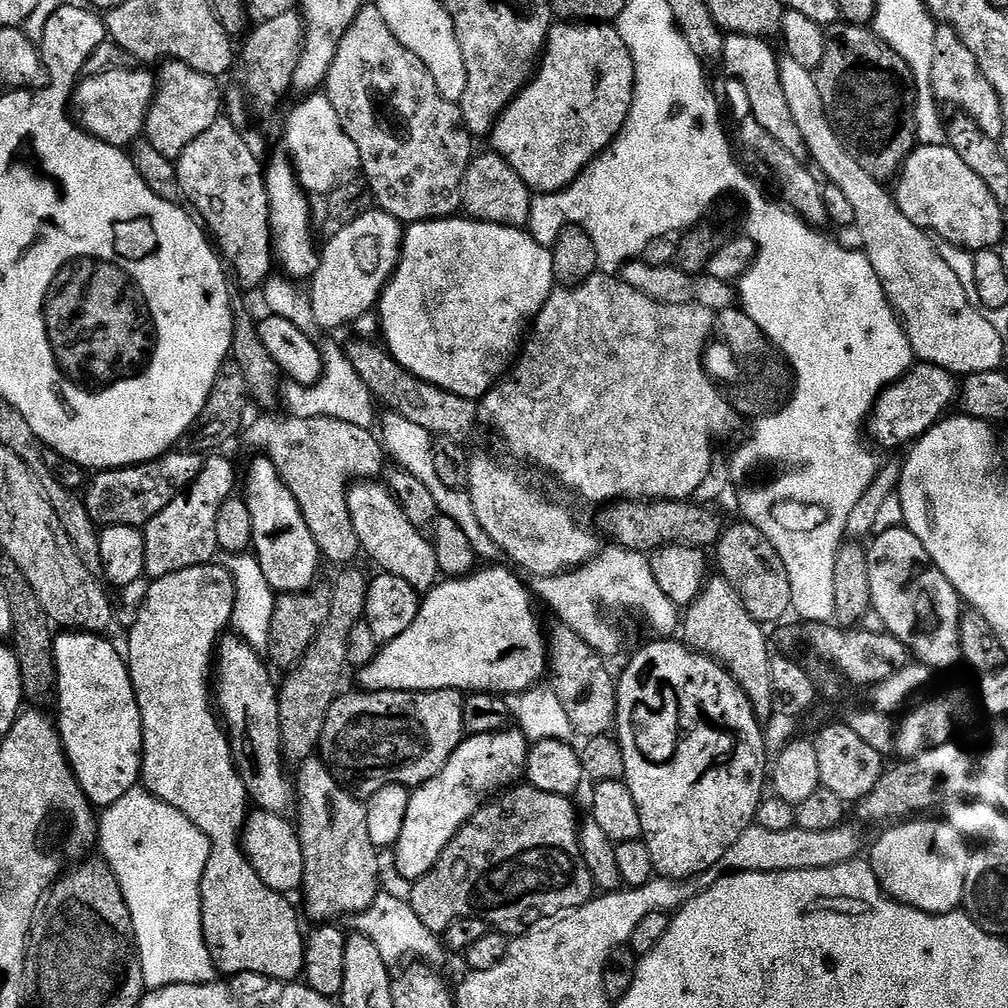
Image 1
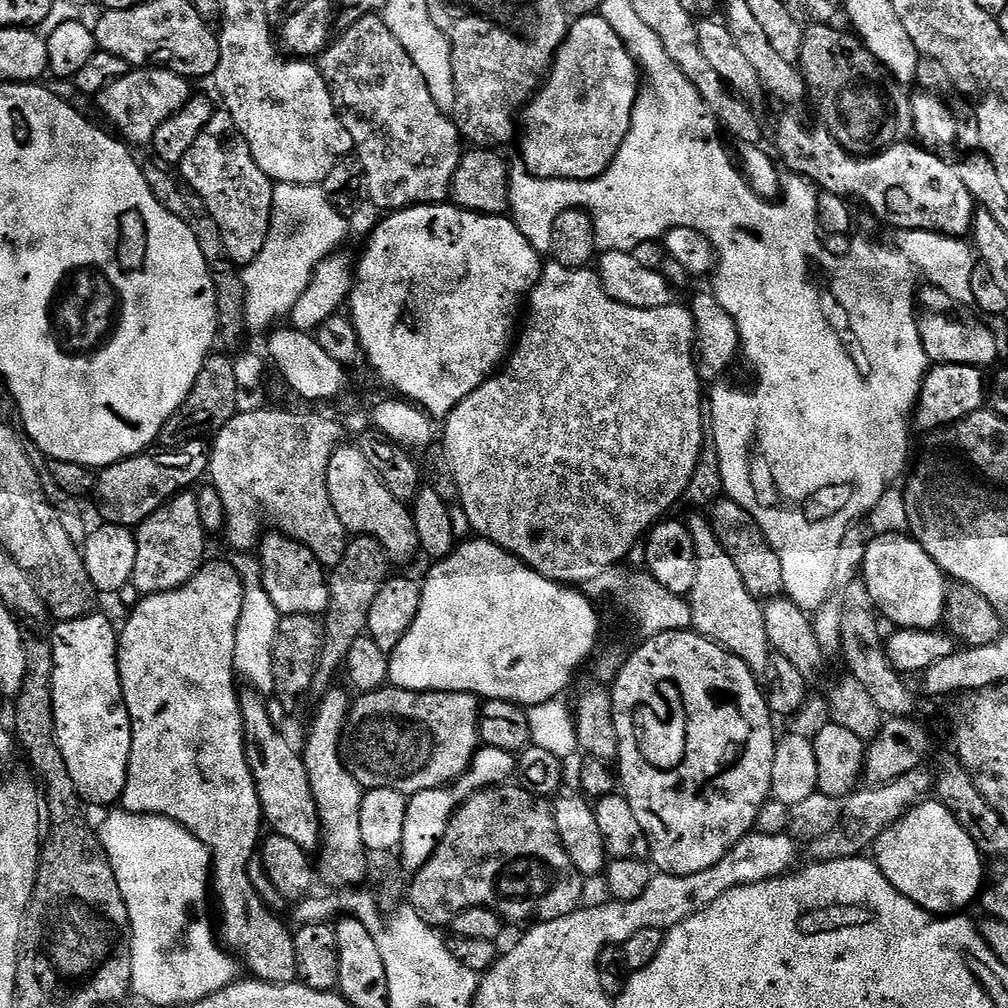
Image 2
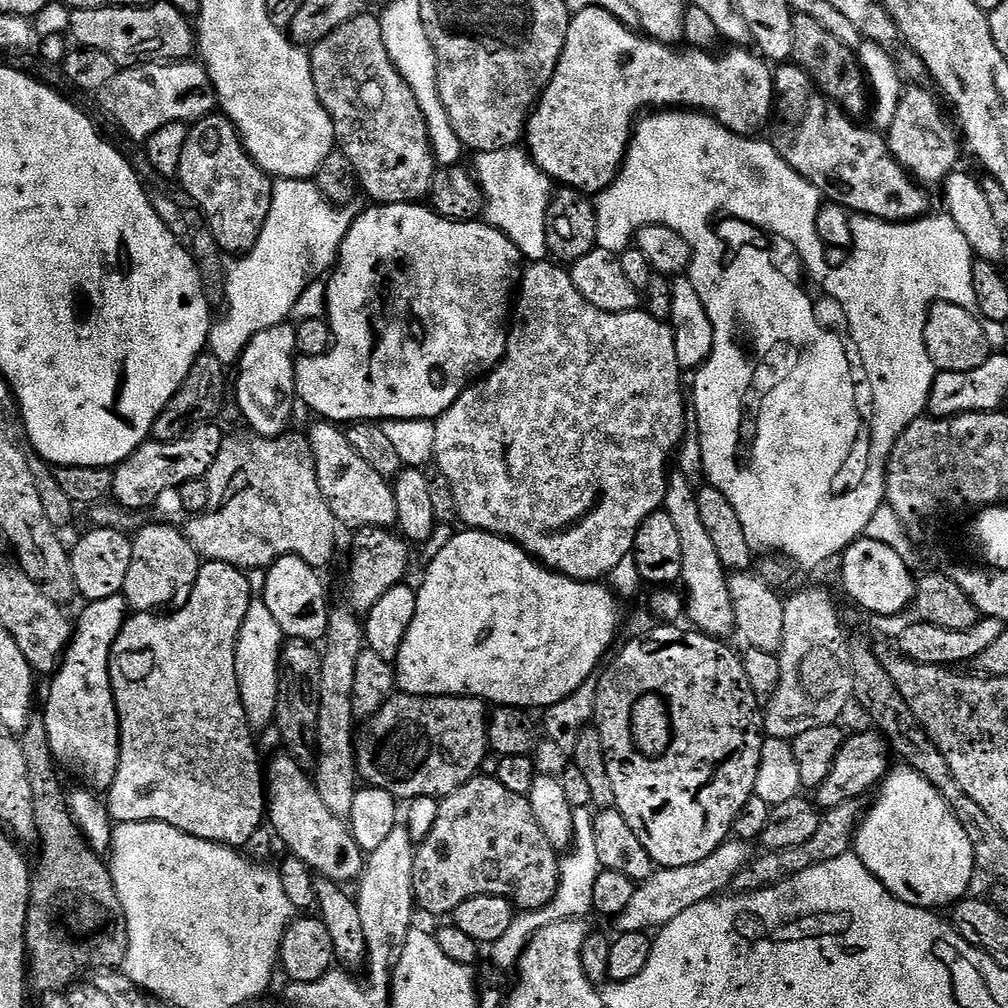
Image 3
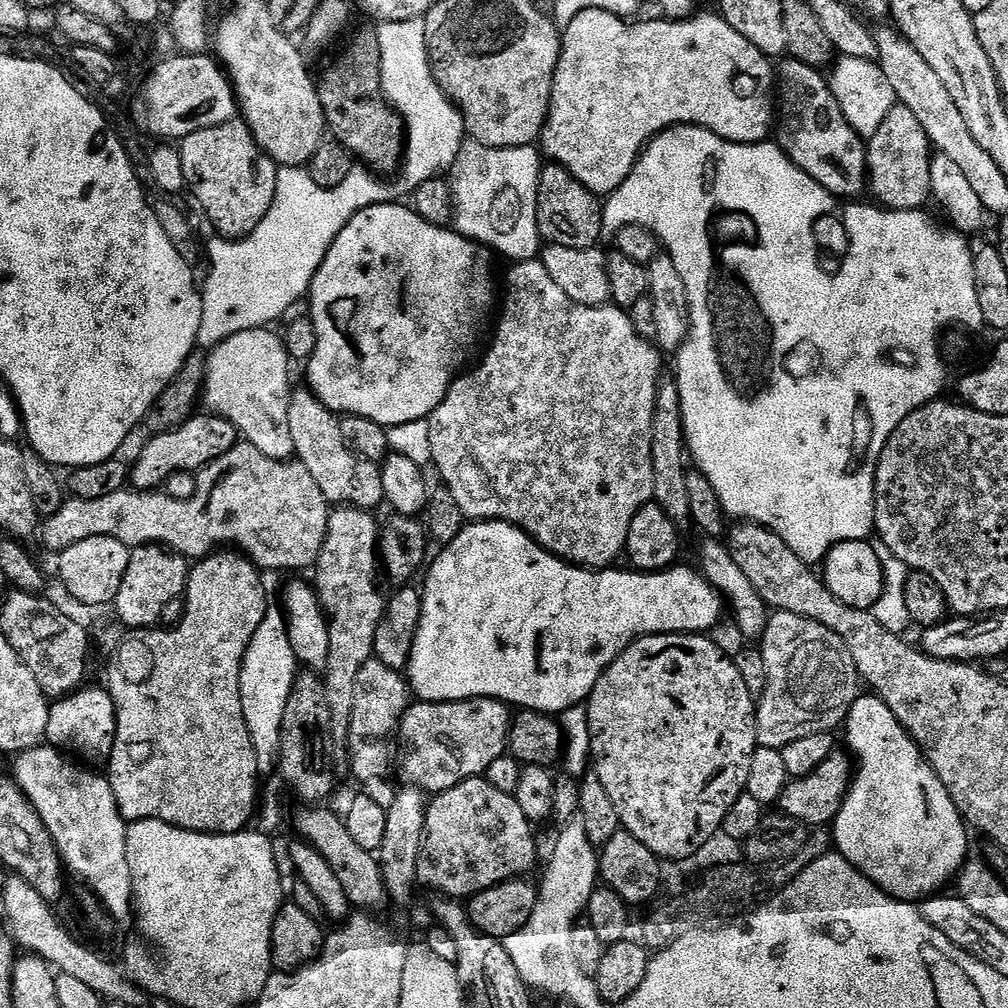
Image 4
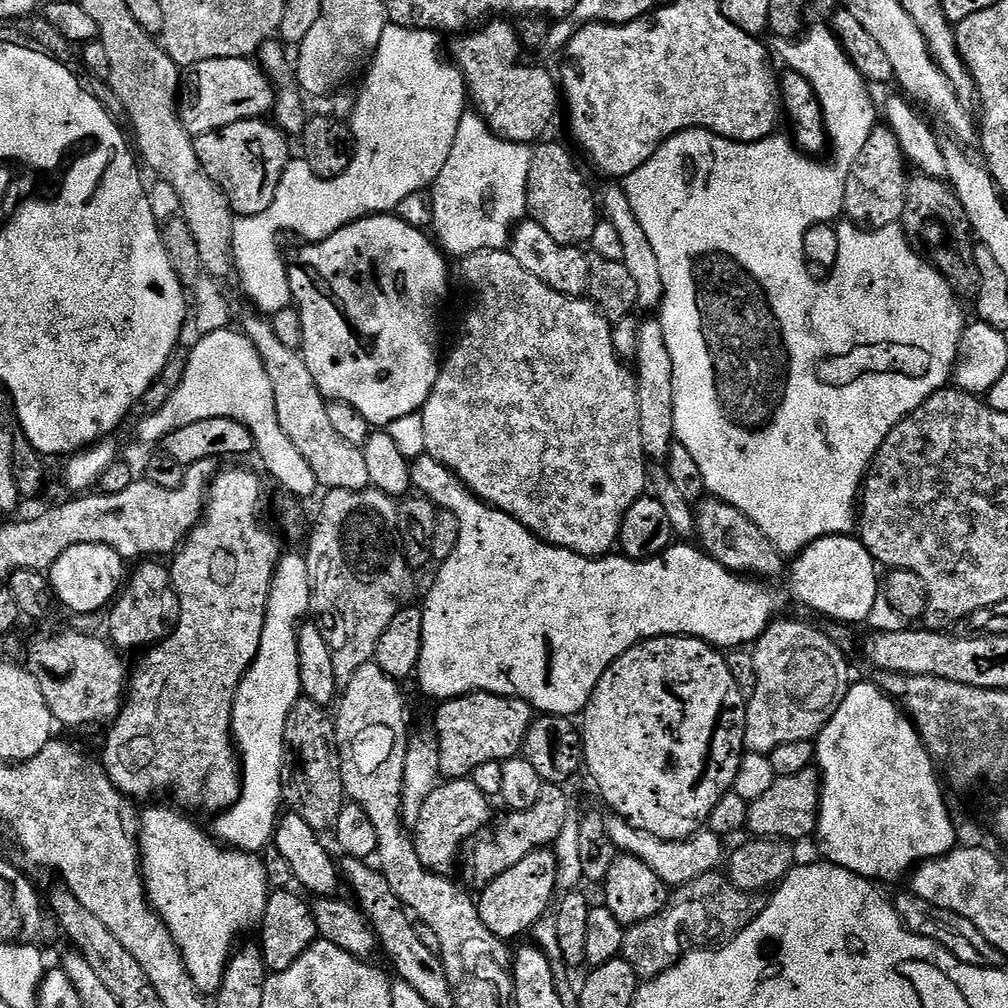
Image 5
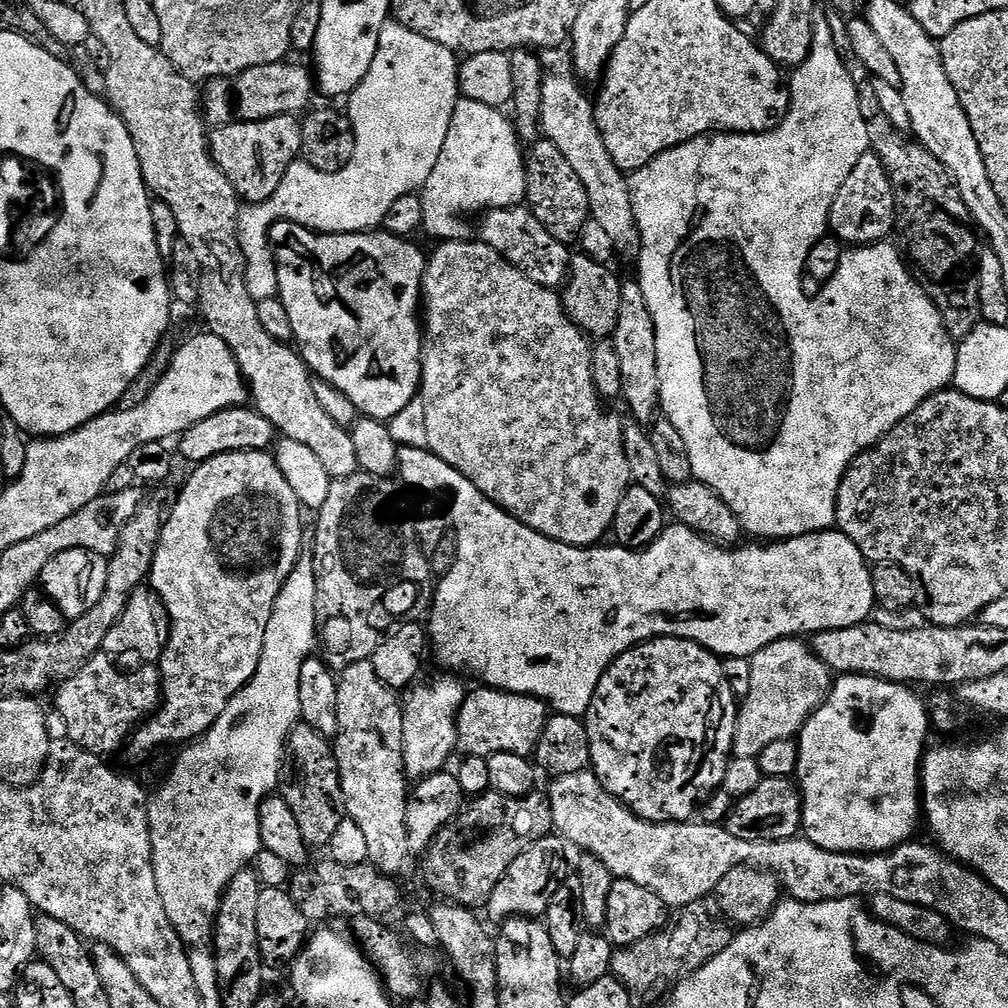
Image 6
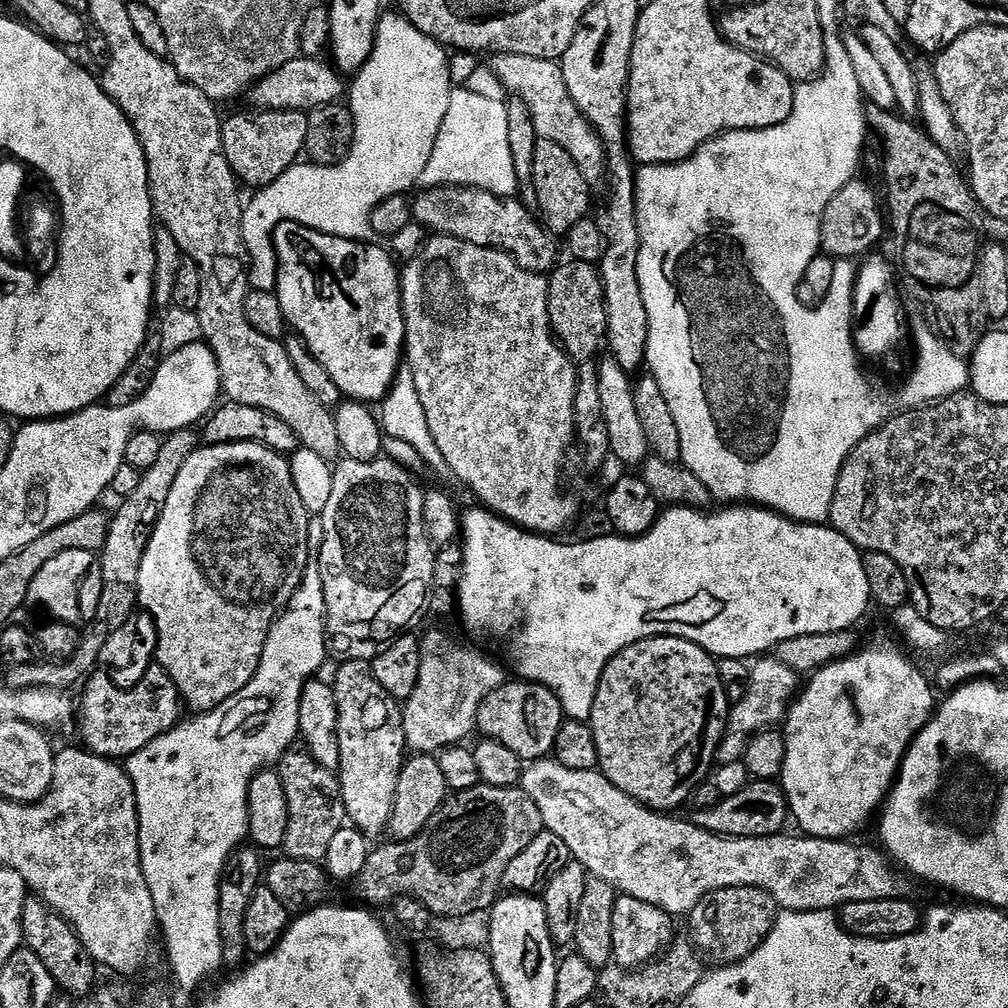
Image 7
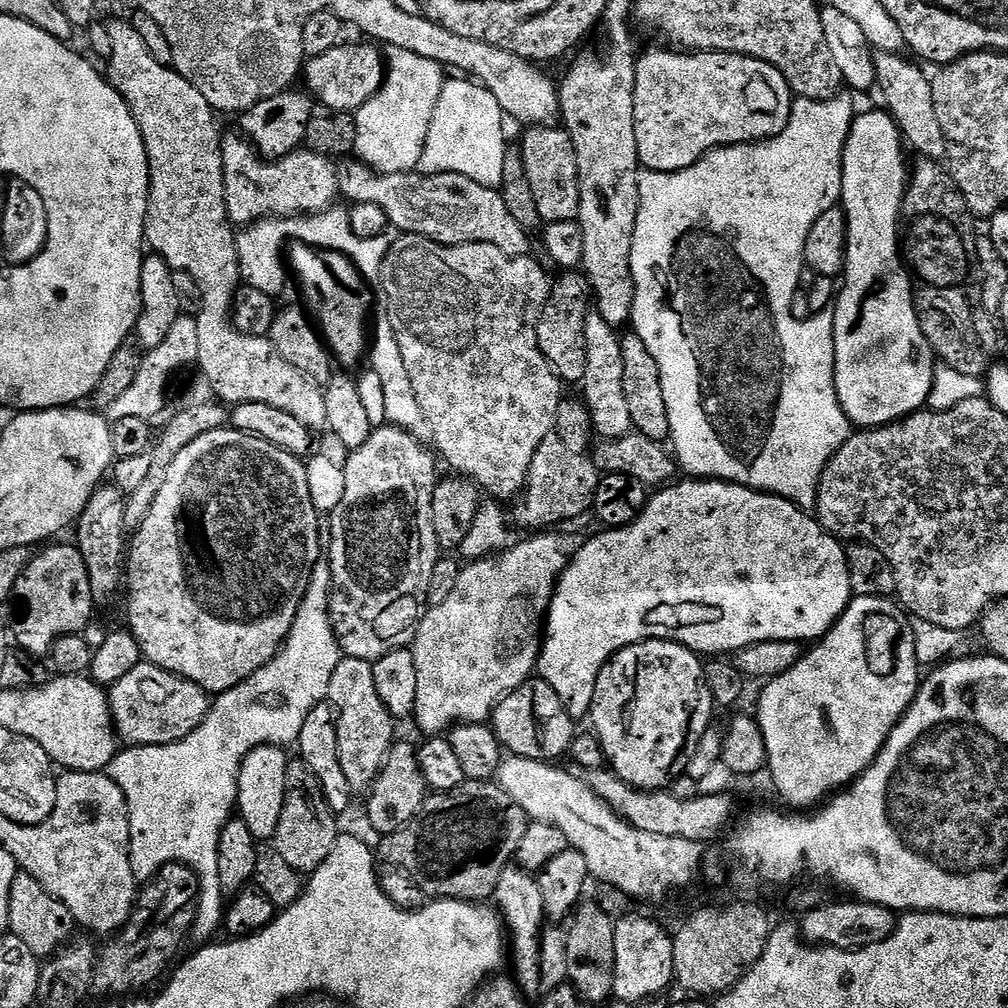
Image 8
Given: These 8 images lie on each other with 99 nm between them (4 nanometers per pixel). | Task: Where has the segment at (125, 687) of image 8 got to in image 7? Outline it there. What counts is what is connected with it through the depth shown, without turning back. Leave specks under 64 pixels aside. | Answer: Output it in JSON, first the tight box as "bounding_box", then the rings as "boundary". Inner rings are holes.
{"bounding_box":[78,666,182,762],"boundary":[[[159,666],[149,667],[147,672],[148,676],[141,675],[133,688],[119,688],[104,670],[97,670],[88,677],[83,685],[84,697],[78,700],[78,724],[80,720],[82,744],[87,751],[124,762],[138,754],[142,746],[150,746],[154,738],[181,723],[182,701],[178,686]]]}

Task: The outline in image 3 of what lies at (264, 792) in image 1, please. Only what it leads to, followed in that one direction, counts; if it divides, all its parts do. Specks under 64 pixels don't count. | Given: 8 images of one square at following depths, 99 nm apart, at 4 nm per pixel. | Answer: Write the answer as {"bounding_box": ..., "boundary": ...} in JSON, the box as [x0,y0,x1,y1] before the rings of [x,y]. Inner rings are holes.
{"bounding_box":[266,754,366,886],"boundary":[[[281,754],[281,756],[276,756],[272,761],[267,761],[266,764],[266,820],[270,825],[272,823],[272,828],[276,831],[276,836],[281,840],[282,843],[288,847],[287,851],[291,853],[291,855],[296,856],[302,862],[306,862],[306,866],[312,869],[313,873],[317,877],[323,878],[325,880],[332,880],[335,884],[339,884],[341,886],[348,886],[348,883],[359,881],[360,873],[364,871],[364,865],[366,863],[365,853],[361,852],[360,847],[358,846],[358,842],[354,842],[354,838],[352,837],[352,831],[348,829],[347,823],[341,817],[335,816],[334,814],[330,814],[330,809],[326,806],[326,802],[322,802],[321,796],[318,795],[318,790],[316,789],[316,781],[313,779],[311,775],[306,771],[304,767],[301,766],[293,756],[289,756],[287,754]]]}

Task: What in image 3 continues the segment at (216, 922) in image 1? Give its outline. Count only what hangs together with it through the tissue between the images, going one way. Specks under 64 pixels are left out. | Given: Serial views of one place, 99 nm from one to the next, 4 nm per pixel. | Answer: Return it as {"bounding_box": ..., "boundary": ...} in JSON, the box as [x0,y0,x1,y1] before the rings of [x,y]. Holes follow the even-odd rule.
{"bounding_box":[106,560,266,850],"boundary":[[[209,560],[201,563],[198,578],[192,584],[186,599],[188,601],[173,616],[160,616],[164,614],[156,612],[137,612],[129,615],[112,647],[110,682],[114,690],[114,702],[120,723],[120,757],[114,782],[106,793],[108,817],[116,824],[157,820],[174,826],[194,838],[202,838],[240,850],[243,849],[243,844],[248,844],[255,838],[260,823],[263,825],[266,820],[266,772],[262,767],[262,760],[260,764],[259,754],[256,753],[256,740],[252,737],[254,729],[249,724],[246,710],[242,706],[242,694],[238,690],[238,670],[236,669],[238,634],[242,630],[242,622],[246,622],[246,610],[250,610],[254,593],[247,575],[241,569],[230,566],[226,562]]]}

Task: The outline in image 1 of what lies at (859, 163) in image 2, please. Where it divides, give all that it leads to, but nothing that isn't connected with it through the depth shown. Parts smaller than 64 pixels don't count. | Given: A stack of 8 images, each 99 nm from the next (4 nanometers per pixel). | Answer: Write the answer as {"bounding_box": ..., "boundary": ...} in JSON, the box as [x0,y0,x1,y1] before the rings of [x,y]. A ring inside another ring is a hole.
{"bounding_box":[895,143,1005,250],"boundary":[[[947,143],[913,148],[904,159],[895,184],[898,210],[924,232],[937,232],[943,243],[969,250],[992,250],[1003,239],[1005,209],[1000,207],[982,178],[974,174]]]}

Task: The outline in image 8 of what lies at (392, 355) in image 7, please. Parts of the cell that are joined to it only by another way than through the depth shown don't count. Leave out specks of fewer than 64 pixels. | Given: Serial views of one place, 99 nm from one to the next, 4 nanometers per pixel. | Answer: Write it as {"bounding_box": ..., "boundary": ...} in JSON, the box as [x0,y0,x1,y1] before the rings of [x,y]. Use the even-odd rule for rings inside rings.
{"bounding_box":[290,242,372,368],"boundary":[[[296,242],[290,248],[290,268],[300,279],[300,288],[304,291],[303,303],[314,317],[335,363],[352,368],[363,356],[365,359],[370,348],[368,315],[372,312],[372,292],[368,289],[369,281],[361,275],[353,261],[340,252],[321,251],[310,244]]]}

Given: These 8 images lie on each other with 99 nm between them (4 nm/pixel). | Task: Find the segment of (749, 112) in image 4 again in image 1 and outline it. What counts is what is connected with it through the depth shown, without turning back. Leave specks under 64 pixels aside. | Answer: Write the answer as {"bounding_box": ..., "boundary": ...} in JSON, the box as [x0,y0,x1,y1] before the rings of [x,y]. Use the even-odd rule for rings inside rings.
{"bounding_box":[490,22,636,194],"boundary":[[[596,22],[553,23],[552,29],[548,32],[548,42],[544,46],[542,59],[539,61],[532,79],[512,97],[512,101],[508,103],[508,107],[497,117],[496,124],[492,127],[490,133],[490,141],[492,140],[491,151],[500,155],[517,172],[522,182],[525,183],[525,186],[531,189],[533,193],[547,194],[550,192],[560,192],[562,189],[568,187],[569,184],[574,183],[579,178],[580,173],[614,142],[614,138],[620,133],[628,117],[635,85],[636,67],[630,53],[626,50],[622,51],[620,33],[615,27],[601,26]]]}

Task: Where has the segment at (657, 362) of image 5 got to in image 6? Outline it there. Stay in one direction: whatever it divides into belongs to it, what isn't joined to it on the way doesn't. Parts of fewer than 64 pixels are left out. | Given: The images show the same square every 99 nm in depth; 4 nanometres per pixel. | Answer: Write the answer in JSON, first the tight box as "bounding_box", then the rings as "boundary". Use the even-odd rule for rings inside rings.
{"bounding_box":[612,281,661,423],"boundary":[[[627,281],[624,284],[618,326],[613,332],[612,341],[615,352],[618,354],[618,360],[621,363],[622,398],[630,406],[633,414],[632,418],[637,423],[653,423],[660,408],[661,390],[661,378],[658,376],[657,368],[657,334],[654,330],[653,316],[650,314],[645,295],[637,281]]]}

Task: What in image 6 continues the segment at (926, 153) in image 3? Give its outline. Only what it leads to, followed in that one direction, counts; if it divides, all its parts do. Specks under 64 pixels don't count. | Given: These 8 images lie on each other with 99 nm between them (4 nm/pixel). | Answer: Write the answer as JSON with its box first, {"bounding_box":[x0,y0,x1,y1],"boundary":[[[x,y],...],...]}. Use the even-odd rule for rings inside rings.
{"bounding_box":[829,151,897,246],"boundary":[[[873,151],[863,155],[852,165],[849,178],[838,190],[831,204],[829,227],[833,237],[848,246],[877,244],[887,241],[894,232],[897,212],[893,206],[894,193],[884,163]]]}

